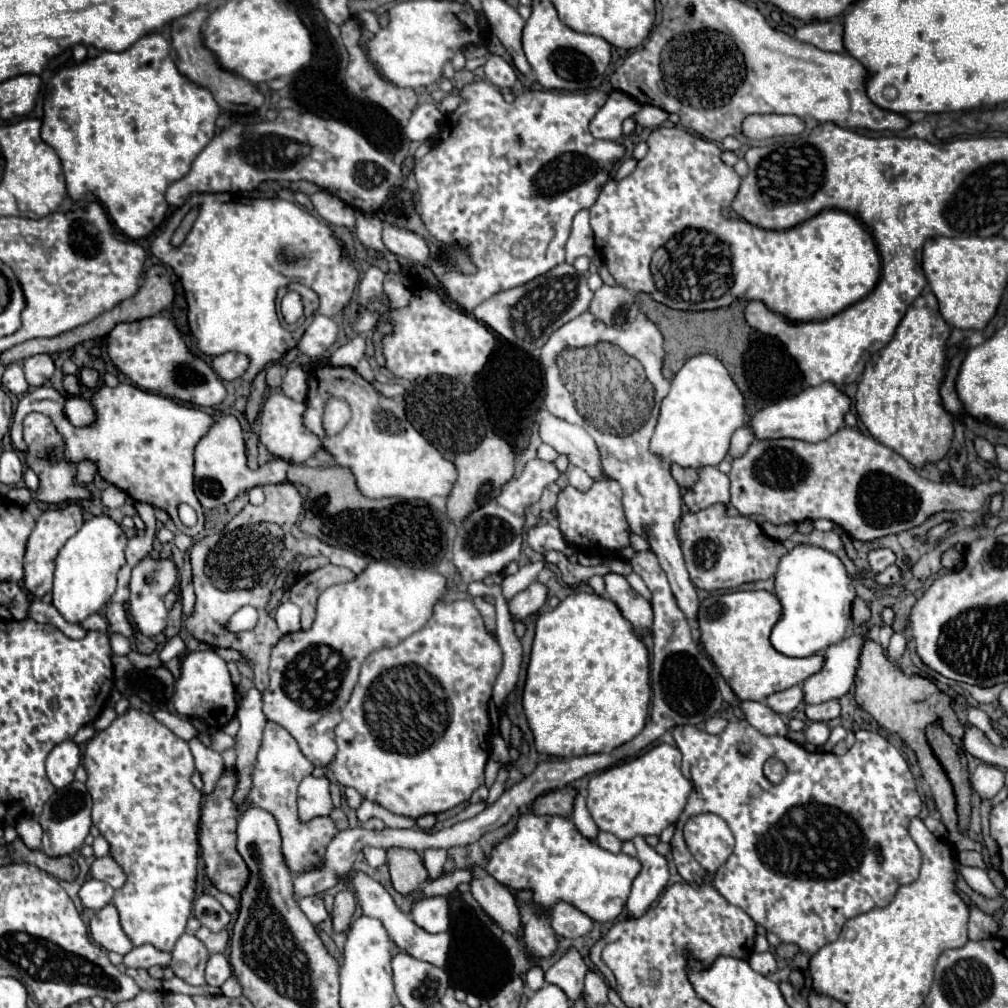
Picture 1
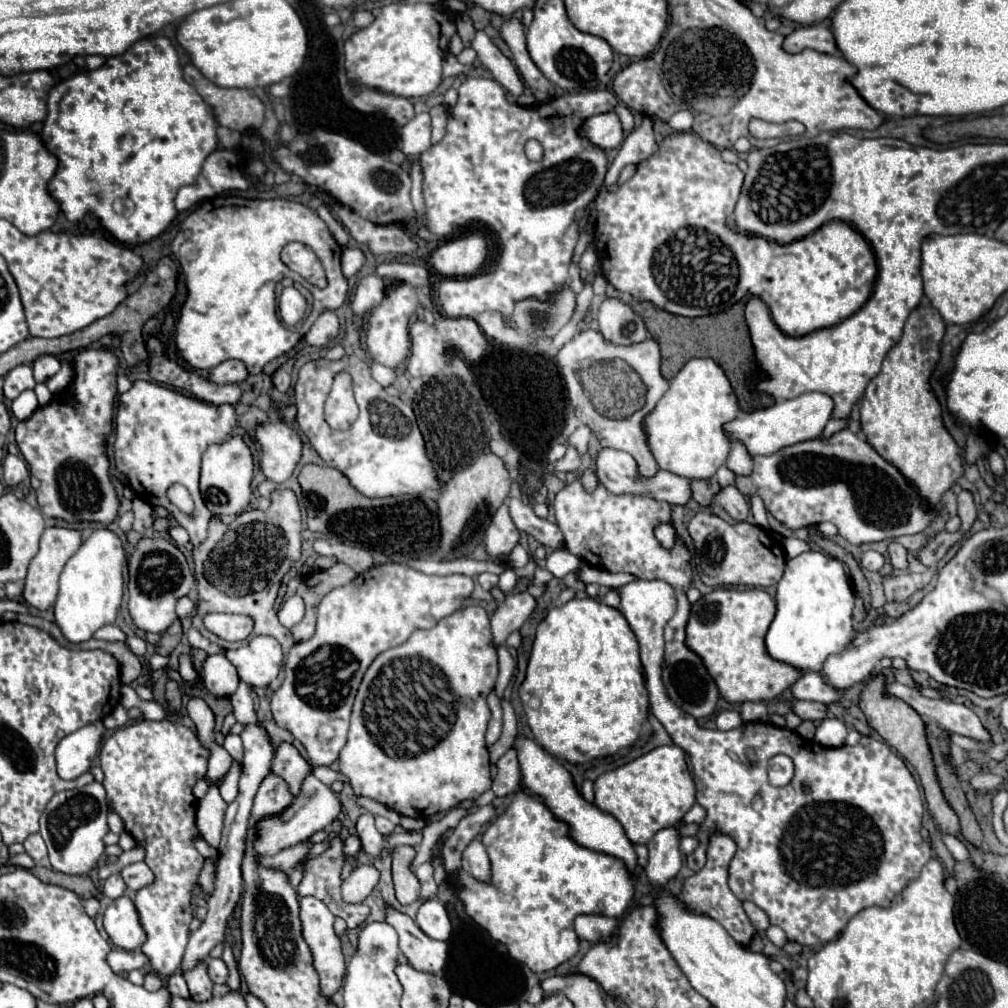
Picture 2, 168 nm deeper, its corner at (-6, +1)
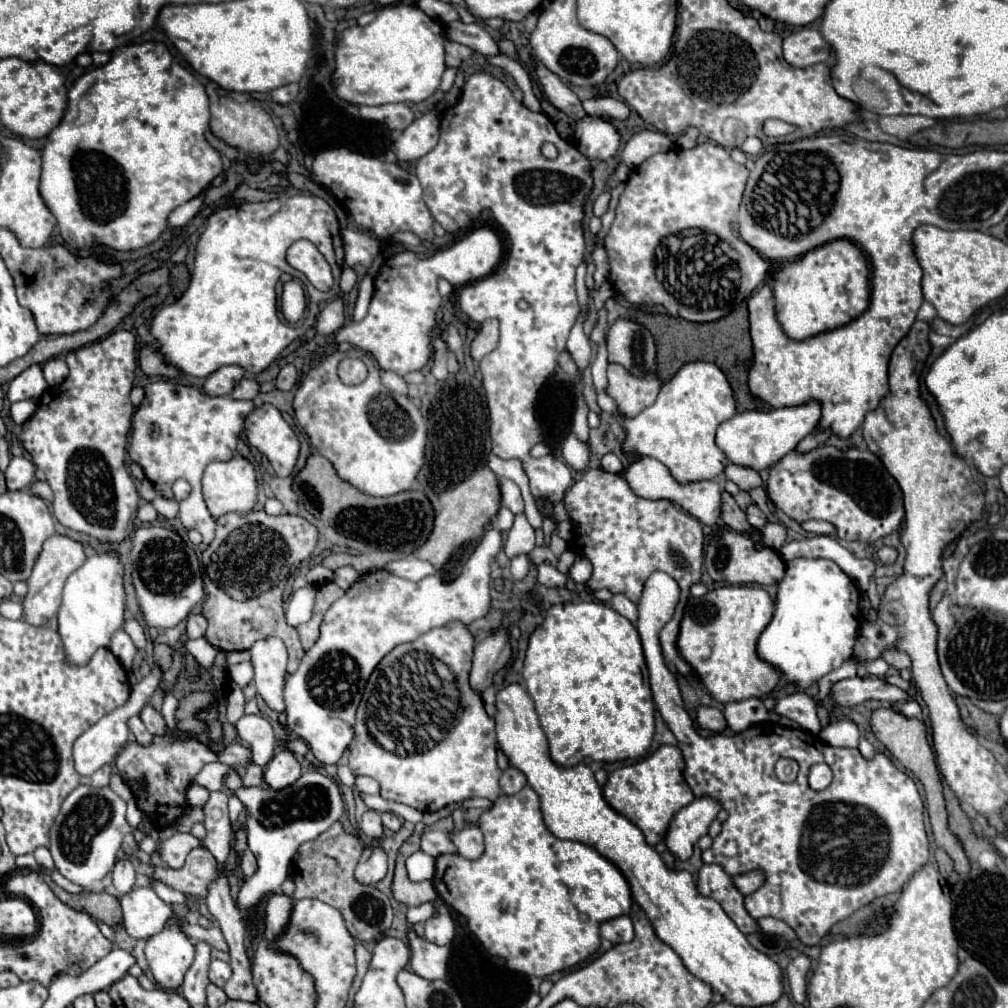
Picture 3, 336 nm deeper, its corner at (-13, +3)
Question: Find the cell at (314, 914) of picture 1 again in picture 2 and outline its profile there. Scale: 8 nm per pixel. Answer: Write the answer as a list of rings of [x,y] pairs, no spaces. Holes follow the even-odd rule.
[[[301,897],[299,907],[301,907],[301,913],[299,913],[301,933],[311,949],[311,955],[313,955],[313,967],[319,975],[321,995],[331,999],[339,991],[339,987],[343,985],[343,975],[345,975],[345,961],[343,961],[343,953],[341,953],[341,943],[333,931],[335,915],[327,909],[327,905],[323,901],[319,901],[315,897]]]

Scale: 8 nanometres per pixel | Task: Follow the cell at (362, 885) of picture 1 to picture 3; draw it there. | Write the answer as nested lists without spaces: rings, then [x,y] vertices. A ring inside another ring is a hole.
[[[408,931],[408,943],[410,943],[410,965],[412,971],[424,979],[444,979],[448,969],[448,955],[450,947],[430,943],[428,939],[420,937],[416,931]]]

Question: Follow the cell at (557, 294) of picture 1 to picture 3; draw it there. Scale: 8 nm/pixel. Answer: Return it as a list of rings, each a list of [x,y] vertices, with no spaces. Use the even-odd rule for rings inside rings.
[[[486,319],[476,335],[476,339],[470,345],[470,355],[478,363],[482,357],[492,353],[498,345],[498,321],[496,319]]]

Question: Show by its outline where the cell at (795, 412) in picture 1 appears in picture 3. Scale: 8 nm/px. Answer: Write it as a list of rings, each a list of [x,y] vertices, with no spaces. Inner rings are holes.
[[[810,399],[802,405],[796,405],[796,407],[778,407],[768,413],[742,411],[718,427],[716,443],[732,463],[762,471],[762,469],[768,469],[770,465],[774,465],[778,459],[782,459],[788,451],[796,449],[796,445],[806,435],[816,431],[820,417],[822,417],[822,405],[820,405],[820,401],[814,401],[814,399]]]

